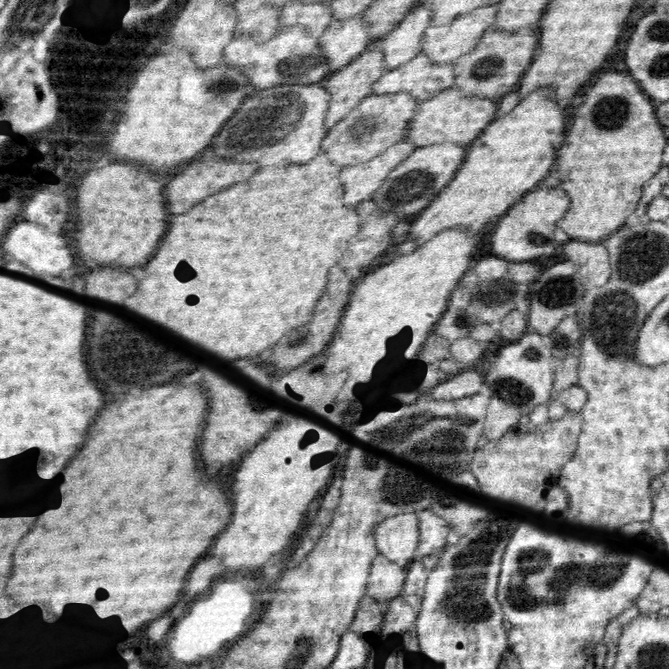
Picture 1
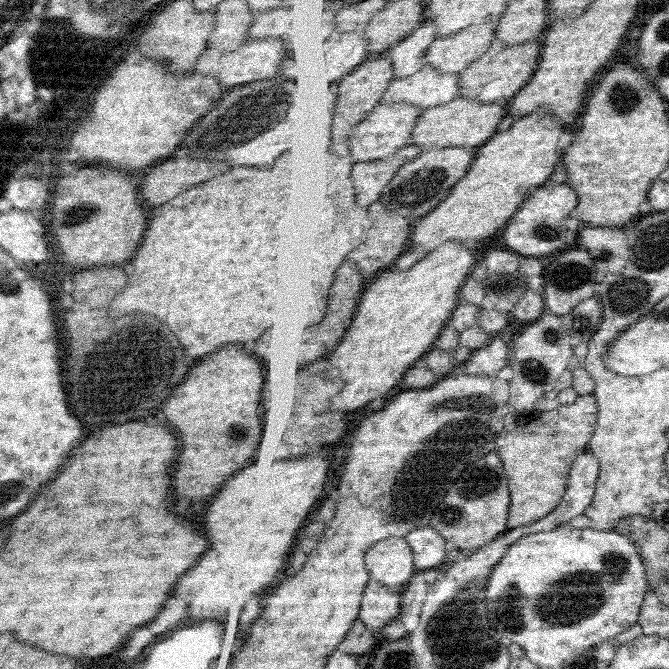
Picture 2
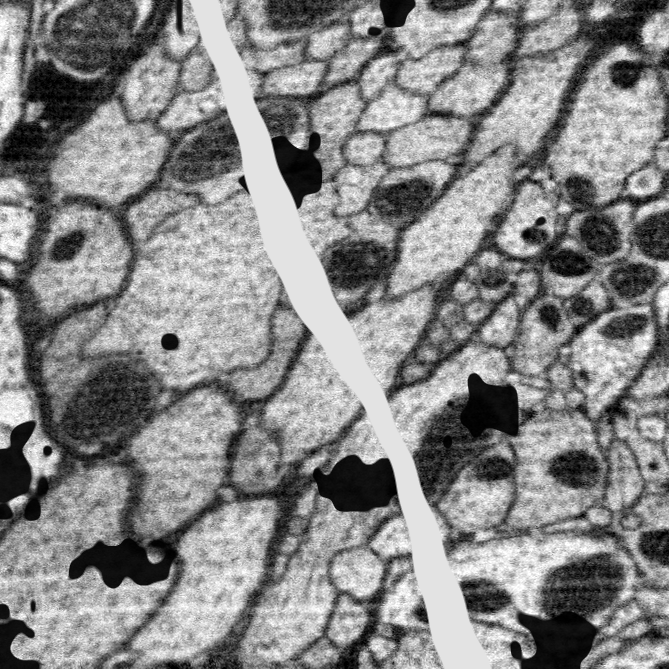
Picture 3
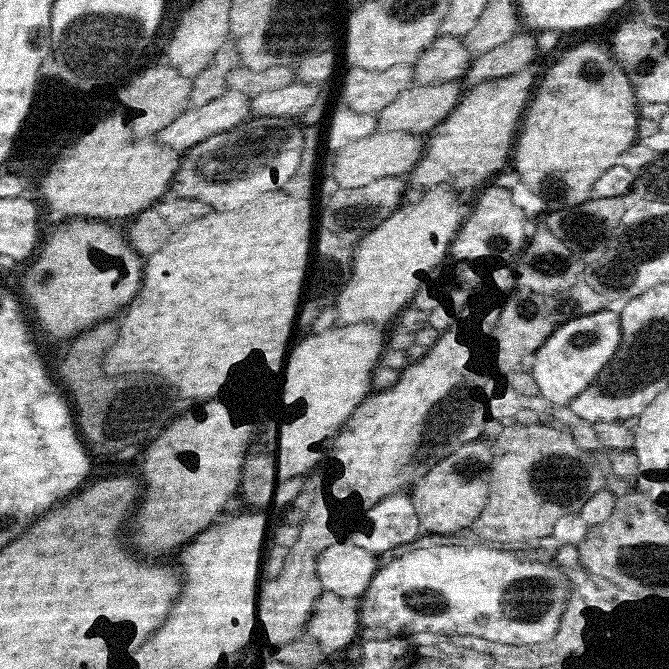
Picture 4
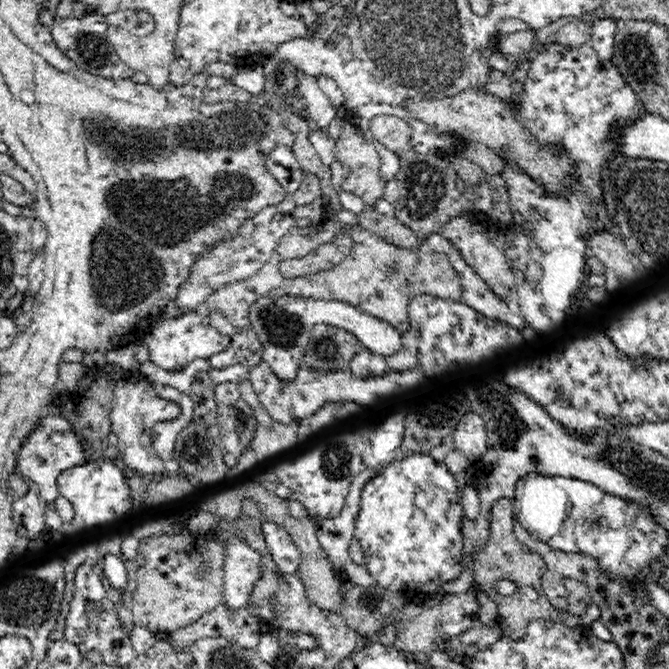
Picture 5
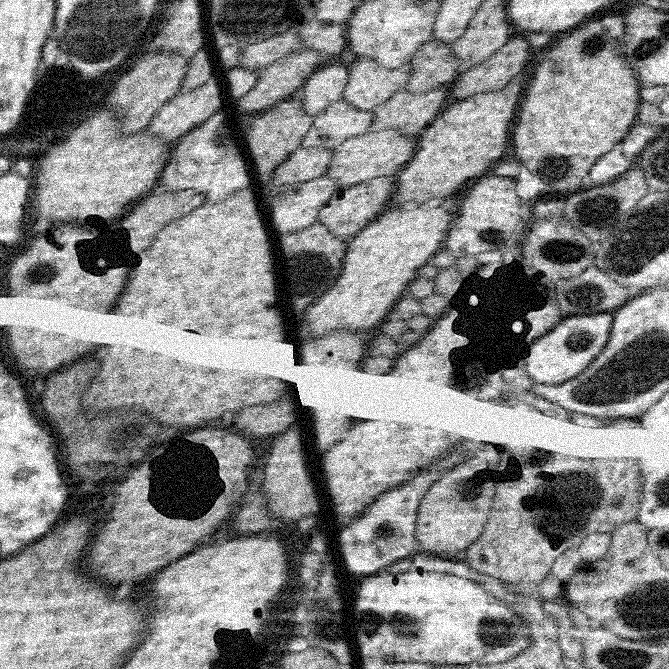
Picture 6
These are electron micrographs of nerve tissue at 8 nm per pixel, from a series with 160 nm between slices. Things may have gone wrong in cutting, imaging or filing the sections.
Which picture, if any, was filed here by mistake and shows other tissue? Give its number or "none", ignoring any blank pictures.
5

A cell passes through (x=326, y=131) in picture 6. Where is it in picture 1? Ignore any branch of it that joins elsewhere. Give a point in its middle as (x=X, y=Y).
(x=421, y=78)

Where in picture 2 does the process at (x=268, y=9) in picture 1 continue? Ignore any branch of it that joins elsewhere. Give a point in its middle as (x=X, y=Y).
(x=233, y=18)

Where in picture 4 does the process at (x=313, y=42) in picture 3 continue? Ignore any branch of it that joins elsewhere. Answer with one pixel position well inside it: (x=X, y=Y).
(x=313, y=71)

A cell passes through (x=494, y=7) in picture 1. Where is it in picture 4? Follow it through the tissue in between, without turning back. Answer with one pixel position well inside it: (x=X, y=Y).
(x=368, y=91)

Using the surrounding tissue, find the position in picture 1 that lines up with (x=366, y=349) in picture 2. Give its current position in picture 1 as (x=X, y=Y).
(x=346, y=363)

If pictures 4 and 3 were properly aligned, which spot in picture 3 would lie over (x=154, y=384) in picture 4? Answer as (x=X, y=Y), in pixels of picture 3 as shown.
(x=123, y=389)

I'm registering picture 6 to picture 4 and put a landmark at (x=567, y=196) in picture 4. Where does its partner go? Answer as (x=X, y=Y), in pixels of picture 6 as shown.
(x=573, y=184)

